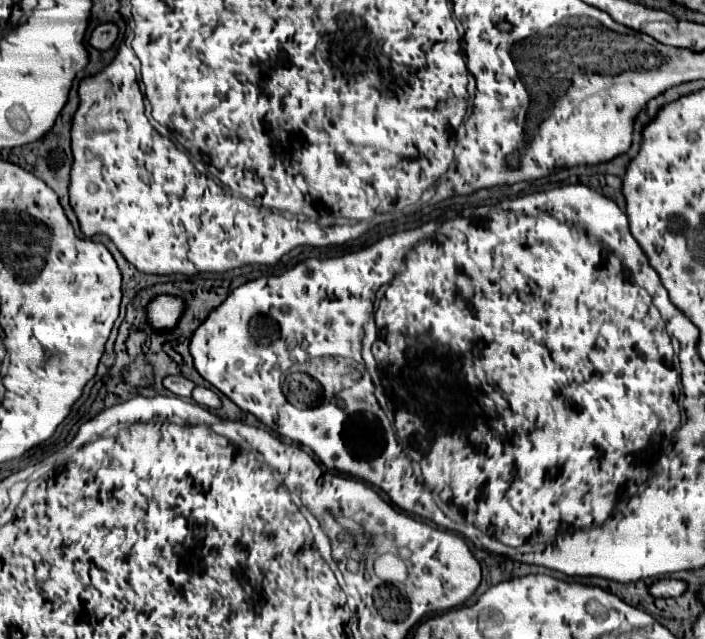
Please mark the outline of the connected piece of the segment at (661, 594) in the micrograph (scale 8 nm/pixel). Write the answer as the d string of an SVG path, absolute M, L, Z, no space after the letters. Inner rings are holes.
M663 578L659 582L655 582L649 592L655 598L677 598L683 596L687 592L687 582L683 580L673 580L673 578Z

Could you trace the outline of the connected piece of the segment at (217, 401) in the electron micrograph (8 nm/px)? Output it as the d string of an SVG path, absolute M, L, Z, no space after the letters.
M197 386L193 390L193 400L201 406L207 406L207 408L221 408L221 398L213 390L203 388L203 386Z

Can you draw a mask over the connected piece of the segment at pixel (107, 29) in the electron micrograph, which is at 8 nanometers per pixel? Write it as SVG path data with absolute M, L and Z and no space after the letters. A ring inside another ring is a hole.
M105 22L105 24L101 24L101 26L97 26L97 28L93 30L89 44L91 44L93 48L97 48L97 50L109 50L109 48L113 46L113 42L117 40L117 36L119 36L117 24Z

